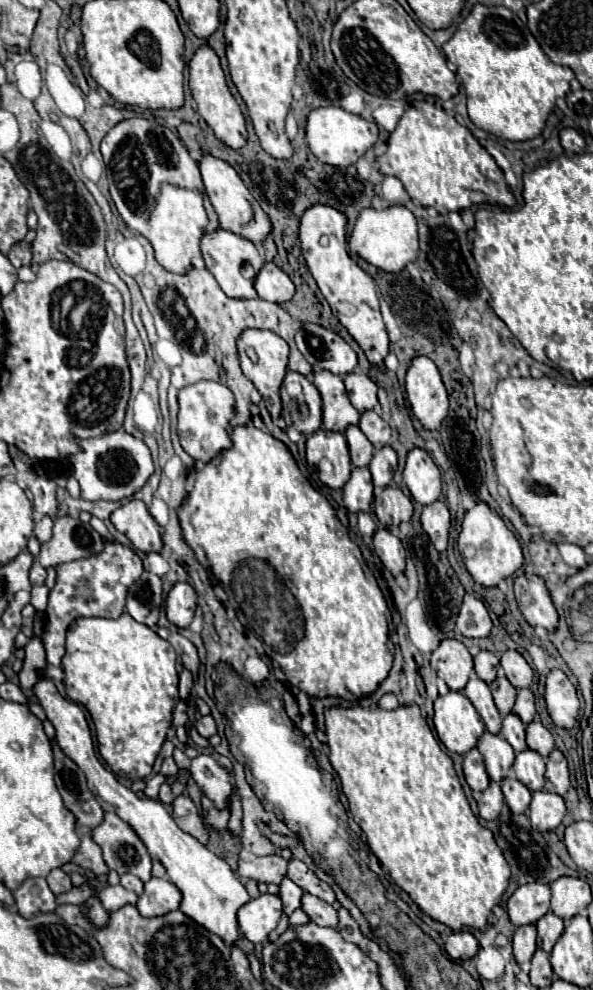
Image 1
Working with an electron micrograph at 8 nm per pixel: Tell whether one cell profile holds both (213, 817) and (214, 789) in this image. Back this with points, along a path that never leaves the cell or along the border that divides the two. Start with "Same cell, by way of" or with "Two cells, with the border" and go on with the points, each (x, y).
Two cells, with the border (203, 796), (208, 797), (213, 802), (215, 809), (228, 809), (229, 811)

